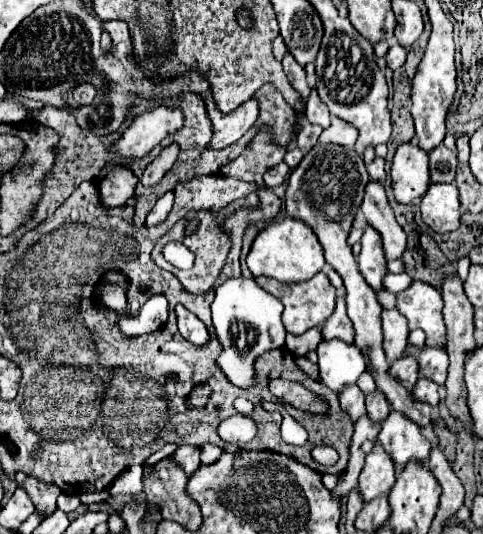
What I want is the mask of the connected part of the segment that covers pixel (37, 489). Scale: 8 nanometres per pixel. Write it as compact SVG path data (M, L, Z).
M27 476L25 482L21 484L21 488L31 498L31 502L35 506L35 512L41 514L43 518L51 516L57 510L55 502L57 502L57 496L61 494L61 490L55 484L47 484L47 482L41 482L33 476Z

